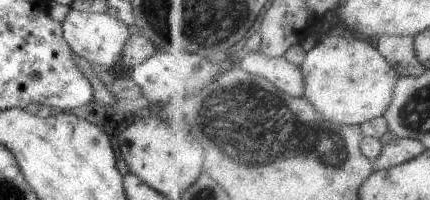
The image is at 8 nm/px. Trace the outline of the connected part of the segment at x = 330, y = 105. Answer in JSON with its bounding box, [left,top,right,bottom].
[303,35,401,125]

